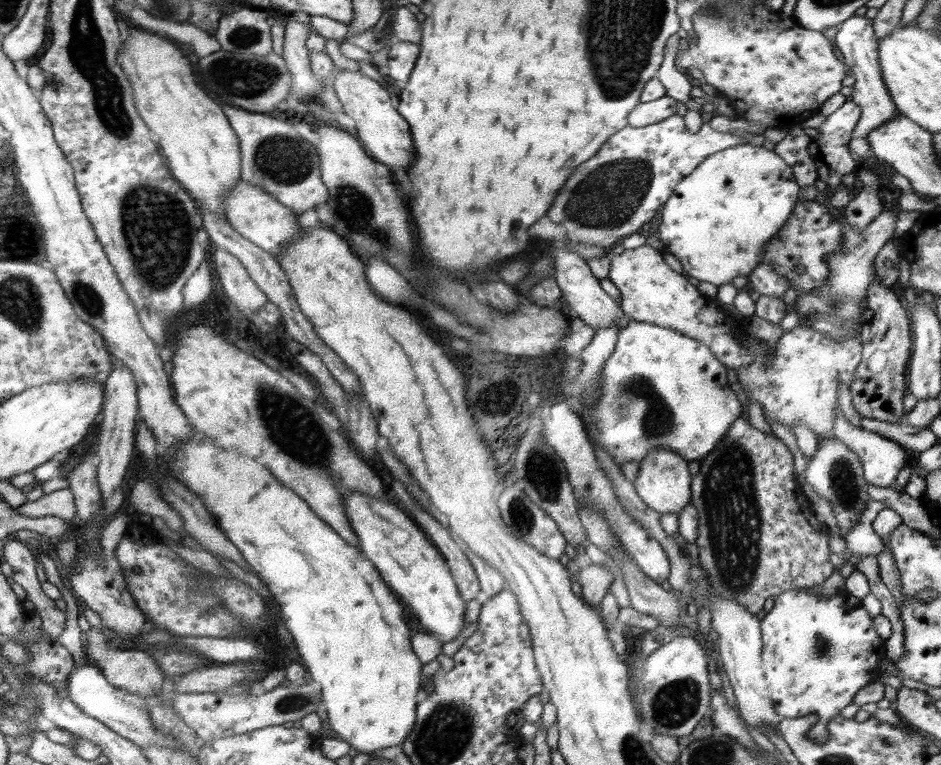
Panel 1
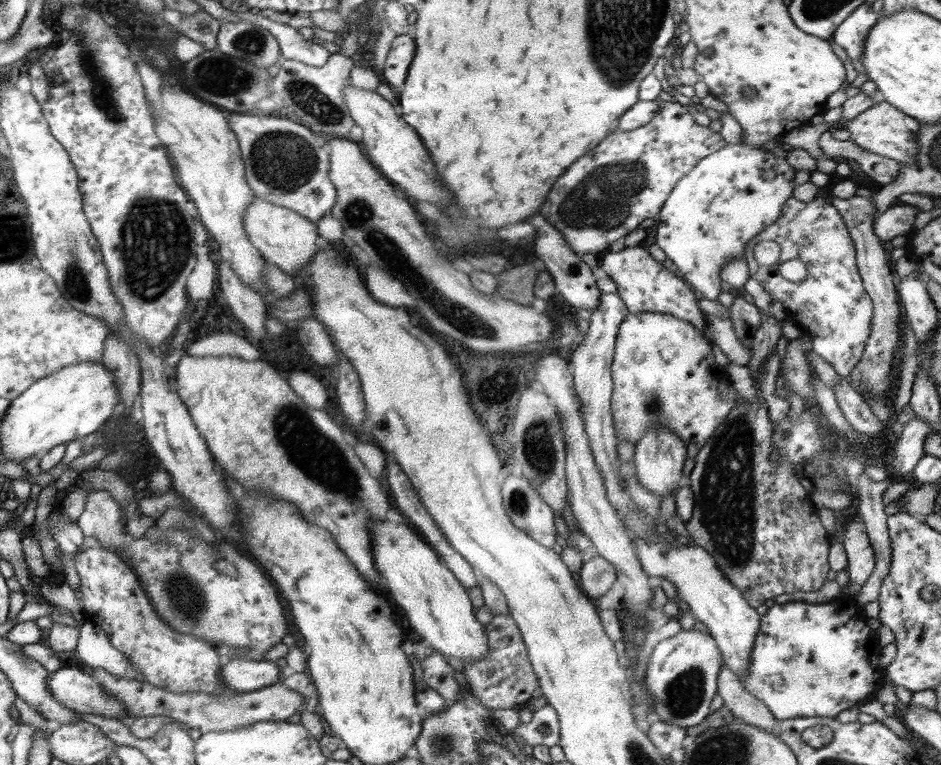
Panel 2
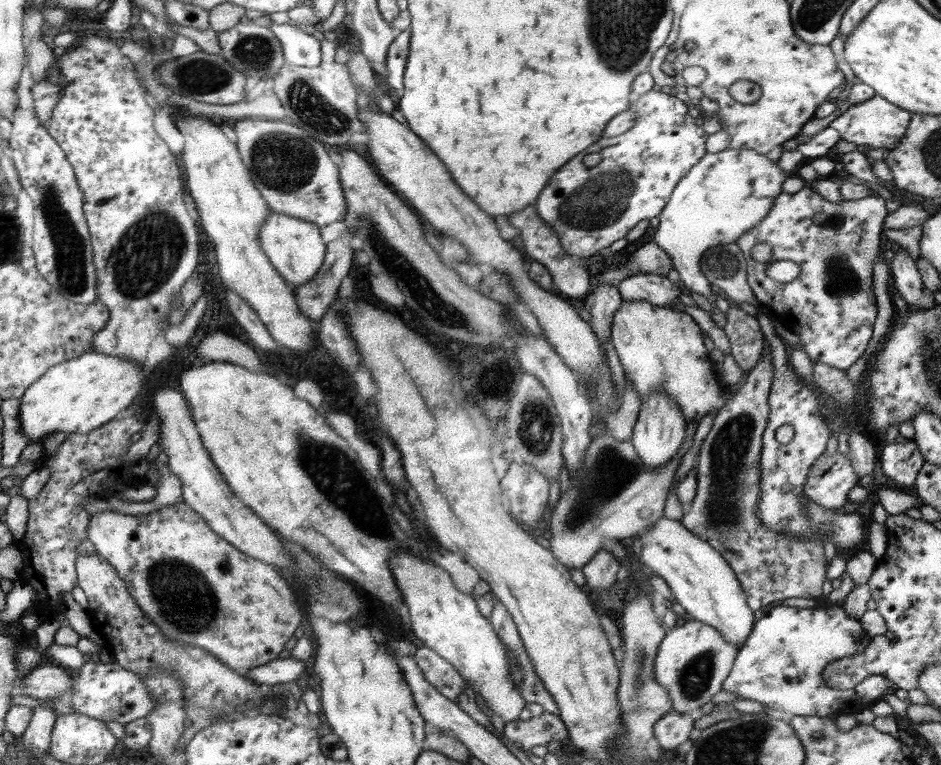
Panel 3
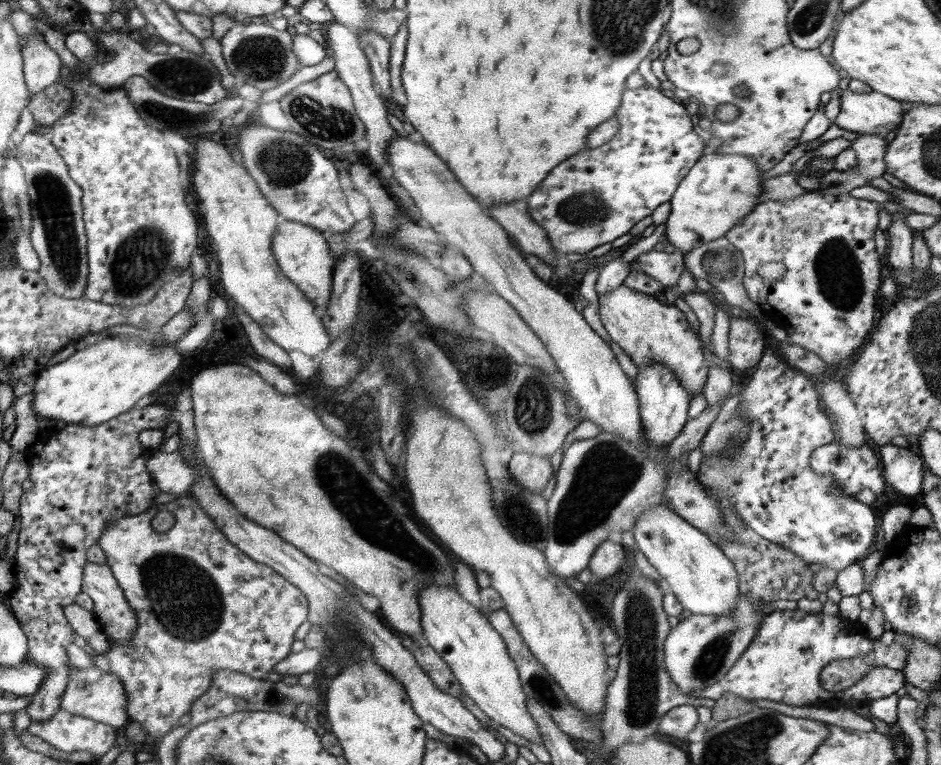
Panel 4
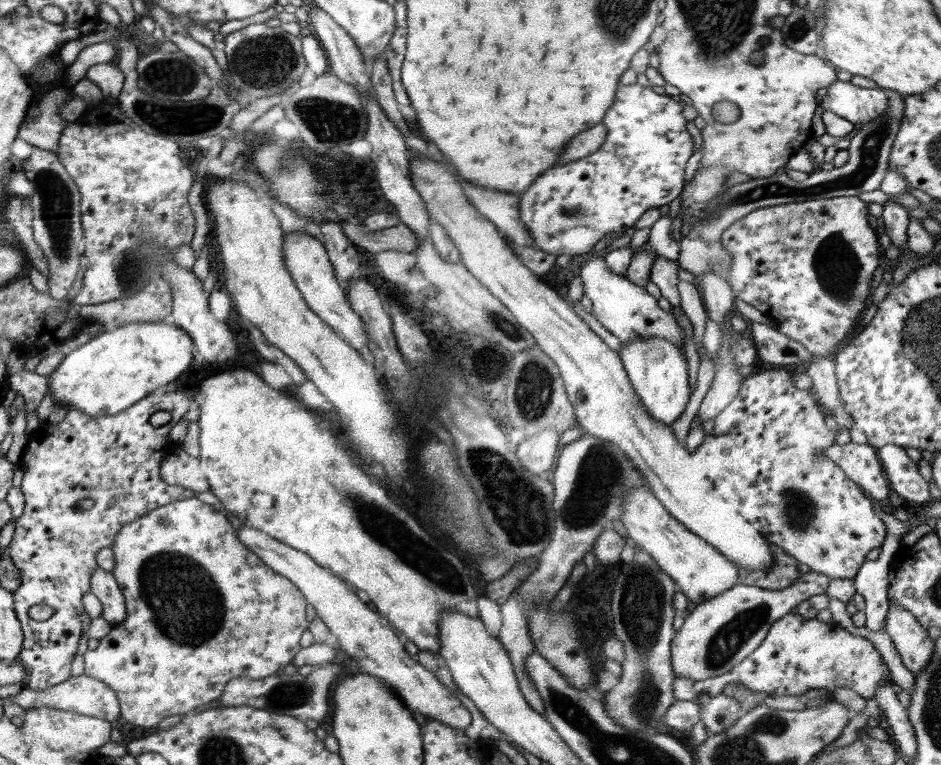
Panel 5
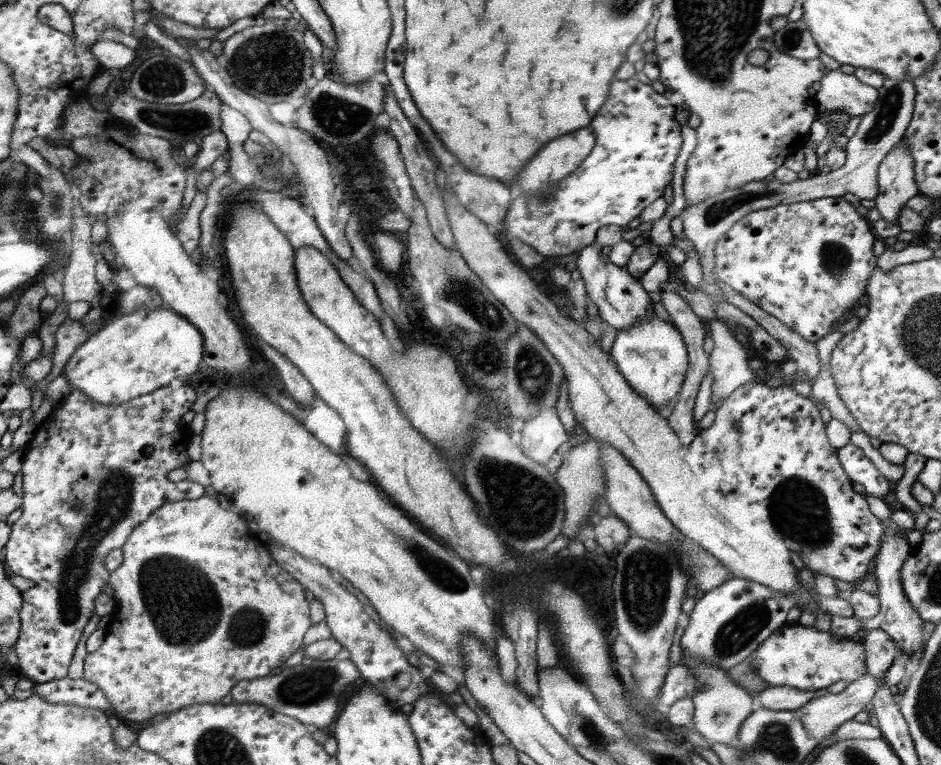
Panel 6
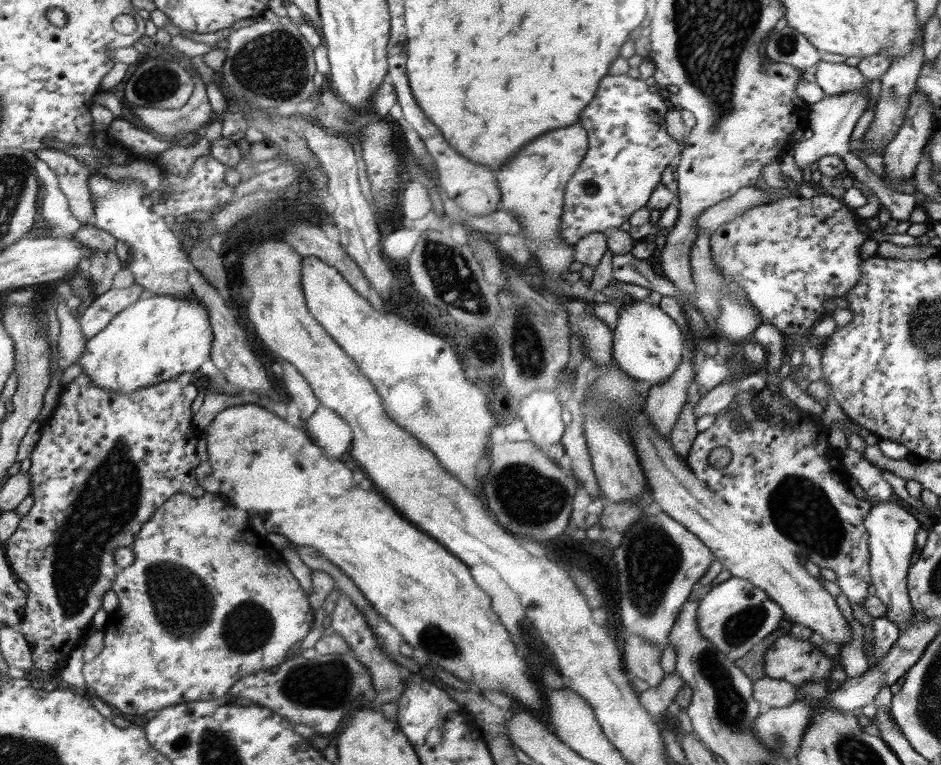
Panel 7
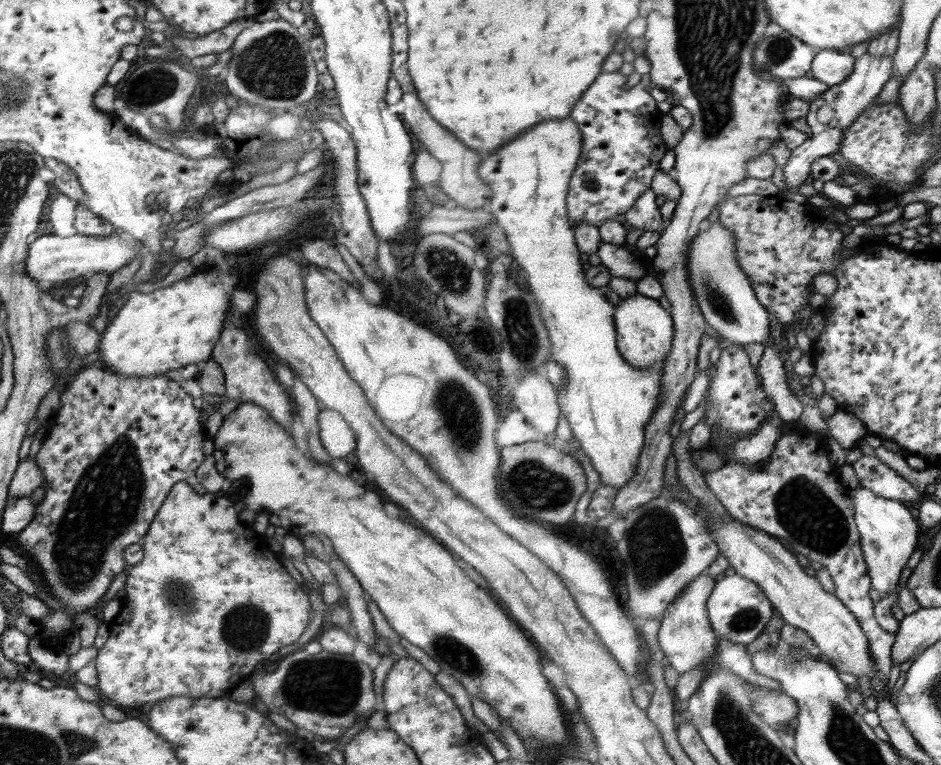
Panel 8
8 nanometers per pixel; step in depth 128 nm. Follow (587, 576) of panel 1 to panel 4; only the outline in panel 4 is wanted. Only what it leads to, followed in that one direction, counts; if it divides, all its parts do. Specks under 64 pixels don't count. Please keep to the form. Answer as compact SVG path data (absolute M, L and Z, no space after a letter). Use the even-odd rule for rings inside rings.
M618 538L605 540L592 553L589 560L589 568L594 576L600 578L608 578L612 574L616 574L622 566L625 566L624 548Z

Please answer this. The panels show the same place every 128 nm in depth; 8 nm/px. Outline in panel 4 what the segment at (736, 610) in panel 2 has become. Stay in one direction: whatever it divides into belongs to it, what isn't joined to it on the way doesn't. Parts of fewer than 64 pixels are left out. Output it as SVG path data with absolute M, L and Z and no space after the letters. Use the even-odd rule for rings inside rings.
M655 504L640 515L632 532L637 548L656 568L656 572L668 582L670 590L684 609L689 610L691 614L706 616L728 616L734 611L736 599L739 597L739 574L723 550L720 550L701 530L694 528L672 509Z

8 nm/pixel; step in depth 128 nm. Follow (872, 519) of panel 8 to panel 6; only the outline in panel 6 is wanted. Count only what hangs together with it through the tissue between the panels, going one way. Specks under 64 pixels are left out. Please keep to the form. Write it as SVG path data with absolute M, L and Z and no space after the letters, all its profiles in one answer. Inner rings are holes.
M901 509L894 511L887 520L881 520L885 524L885 529L881 545L875 555L876 566L873 571L878 577L877 596L880 599L881 605L878 614L869 619L832 615L831 629L828 632L840 638L852 639L861 628L865 628L865 630L874 630L877 628L878 630L887 632L887 635L904 654L913 655L918 650L923 650L925 645L923 637L924 621L908 601L908 597L902 588L902 581L900 580L900 569L903 567L904 561L914 553L906 537L908 533L914 530L914 519L915 517L912 517L911 514Z

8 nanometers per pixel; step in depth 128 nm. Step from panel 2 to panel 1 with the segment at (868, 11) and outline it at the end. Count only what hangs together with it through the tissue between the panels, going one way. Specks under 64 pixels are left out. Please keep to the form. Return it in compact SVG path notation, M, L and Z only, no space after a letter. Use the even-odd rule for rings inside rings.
M852 15L841 22L840 29L832 42L844 60L848 73L855 78L851 96L852 101L860 106L861 116L857 126L852 131L852 139L867 138L867 134L870 134L872 130L888 123L896 117L896 114L899 114L882 78L878 58L879 44L874 34L873 20L865 15Z

